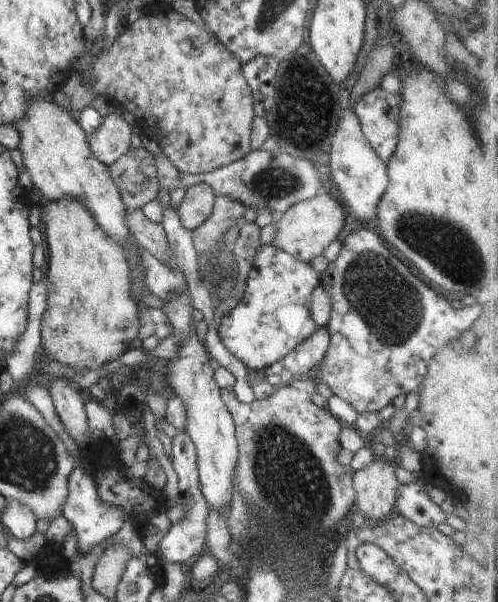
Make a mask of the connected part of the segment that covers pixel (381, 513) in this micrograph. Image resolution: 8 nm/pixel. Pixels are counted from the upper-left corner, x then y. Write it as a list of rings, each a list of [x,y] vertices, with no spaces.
[[[375,457],[371,464],[354,472],[353,489],[355,490],[355,504],[370,522],[385,521],[396,512],[397,488],[400,486],[394,469],[395,463],[389,462],[386,458]]]

